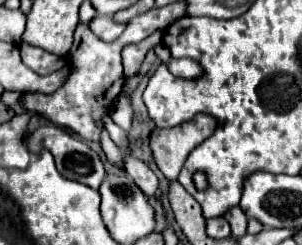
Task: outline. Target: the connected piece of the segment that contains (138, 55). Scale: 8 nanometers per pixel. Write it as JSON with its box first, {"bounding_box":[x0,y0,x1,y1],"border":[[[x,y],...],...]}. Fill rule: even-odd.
{"bounding_box":[121,32,163,78],"border":[[[153,32],[151,38],[145,38],[143,42],[137,42],[137,44],[129,44],[123,48],[121,56],[123,56],[123,70],[125,70],[125,76],[129,78],[131,74],[137,74],[139,72],[139,64],[143,62],[145,54],[149,48],[157,46],[163,38],[163,32]]]}

